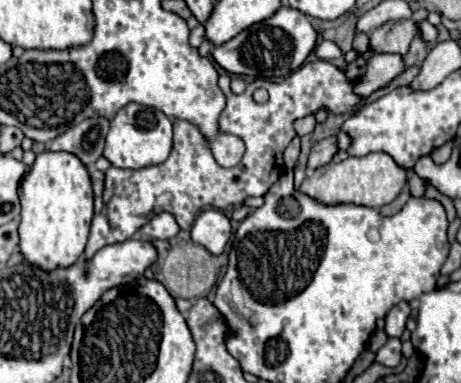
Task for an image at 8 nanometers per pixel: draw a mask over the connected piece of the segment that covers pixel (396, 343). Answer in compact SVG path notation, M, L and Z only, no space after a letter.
M388 339L386 345L376 353L376 361L386 367L396 367L402 359L402 343L400 339Z

